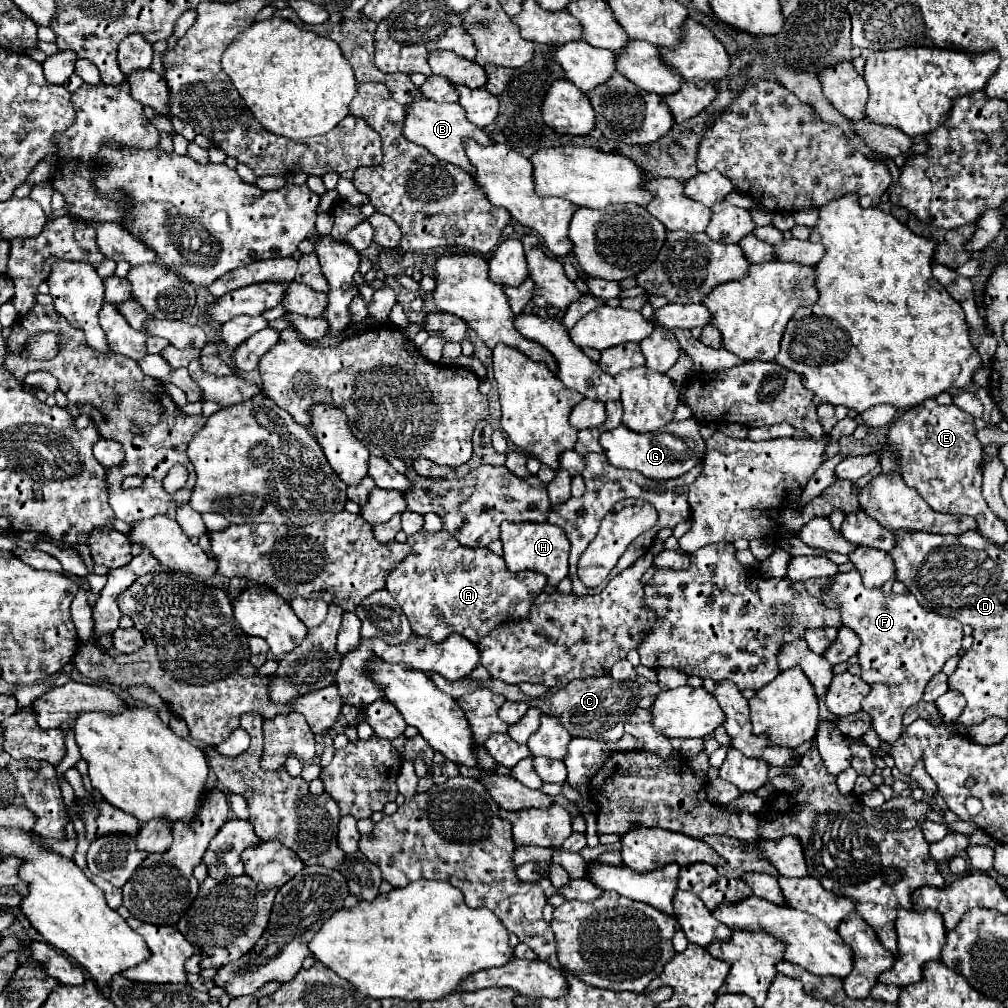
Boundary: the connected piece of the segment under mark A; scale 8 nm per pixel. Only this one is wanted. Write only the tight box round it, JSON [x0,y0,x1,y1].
[385,530,547,642]

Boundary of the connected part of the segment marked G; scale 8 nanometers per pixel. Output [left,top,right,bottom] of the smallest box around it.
[599,424,705,480]

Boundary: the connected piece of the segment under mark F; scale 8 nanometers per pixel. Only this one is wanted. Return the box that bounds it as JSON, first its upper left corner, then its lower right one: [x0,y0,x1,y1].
[821,569,963,744]

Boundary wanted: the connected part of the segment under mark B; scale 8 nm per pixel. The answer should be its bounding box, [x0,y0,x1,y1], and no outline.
[403,100,495,174]

